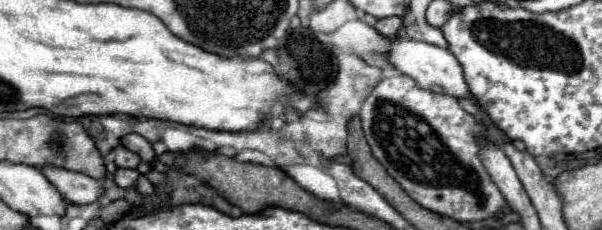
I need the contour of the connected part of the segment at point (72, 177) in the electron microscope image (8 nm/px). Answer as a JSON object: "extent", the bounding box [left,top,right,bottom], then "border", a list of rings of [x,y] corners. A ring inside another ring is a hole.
{"extent":[42,167,104,205],"border":[[[42,167],[42,173],[48,177],[48,181],[70,201],[76,205],[88,205],[104,197],[104,187],[100,181],[76,173],[76,171],[66,171],[58,167]]]}

